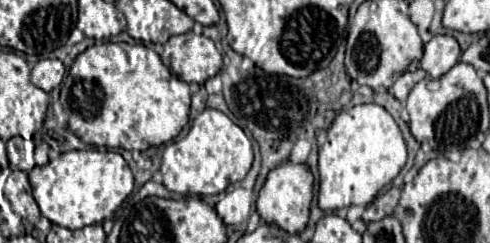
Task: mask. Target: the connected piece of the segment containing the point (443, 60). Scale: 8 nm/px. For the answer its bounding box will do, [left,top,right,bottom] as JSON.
[421,35,461,79]

